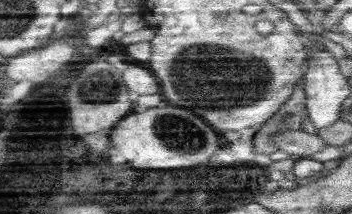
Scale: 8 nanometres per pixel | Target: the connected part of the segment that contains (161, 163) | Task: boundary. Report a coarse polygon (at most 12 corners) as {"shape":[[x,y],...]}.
{"shape":[[193,110],[131,114],[110,142],[143,170],[197,166],[221,146]]}

